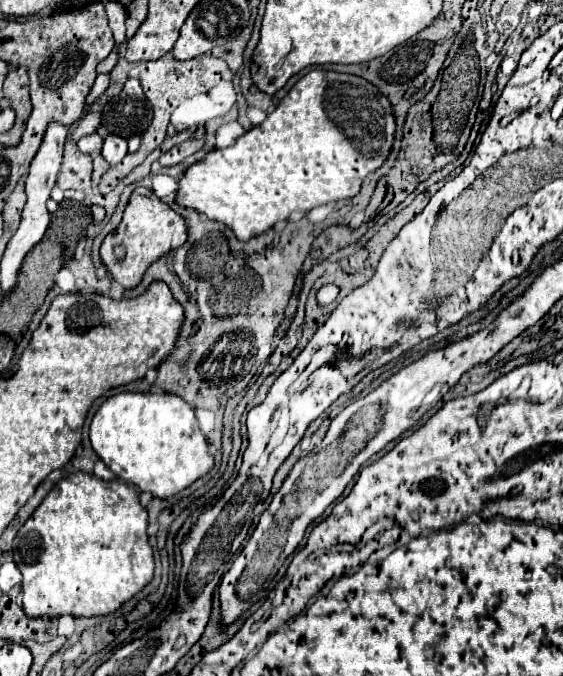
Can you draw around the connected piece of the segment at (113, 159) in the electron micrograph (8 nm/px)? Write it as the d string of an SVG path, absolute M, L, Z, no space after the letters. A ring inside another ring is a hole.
M106 136L104 146L102 146L102 156L108 164L118 164L126 156L126 150L128 150L128 144L124 138Z

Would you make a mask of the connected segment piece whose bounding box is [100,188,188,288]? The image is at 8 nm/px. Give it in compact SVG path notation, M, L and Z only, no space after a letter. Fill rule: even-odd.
M136 188L124 210L120 226L104 238L100 256L116 282L120 282L124 288L136 288L148 266L166 252L180 248L186 242L186 238L188 238L188 228L184 218L176 214L166 202L162 202L152 190Z

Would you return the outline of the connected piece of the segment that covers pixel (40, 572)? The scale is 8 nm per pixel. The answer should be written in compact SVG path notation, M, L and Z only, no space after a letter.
M76 472L70 474L68 478L60 480L50 494L44 498L44 502L36 508L36 512L26 520L26 524L18 530L16 538L14 538L14 562L22 572L22 596L24 596L24 612L30 618L58 618L62 614L70 614L74 618L92 618L92 616L106 616L116 612L122 604L126 604L128 600L132 600L138 592L142 592L146 588L146 584L150 584L150 580L154 578L154 556L152 556L152 546L148 542L148 512L146 508L142 508L140 498L136 494L136 490L124 482L118 480L98 480L94 474L84 474L84 472Z

